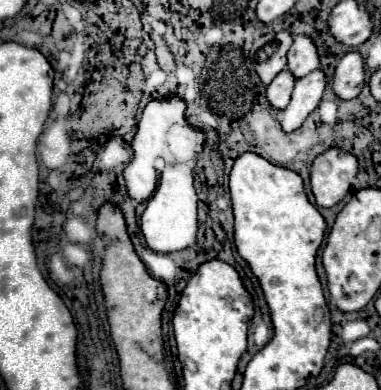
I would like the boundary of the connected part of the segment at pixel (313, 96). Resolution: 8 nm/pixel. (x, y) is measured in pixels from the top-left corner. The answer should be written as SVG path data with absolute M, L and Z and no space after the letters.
M314 70L312 74L296 80L290 104L278 112L278 120L284 132L294 132L302 126L308 114L320 104L326 88L326 78L322 70Z

